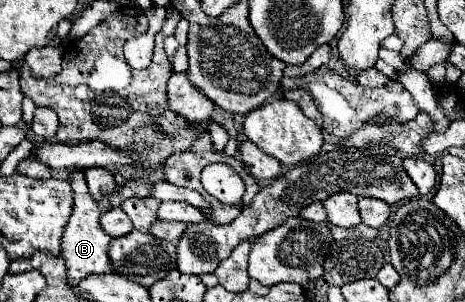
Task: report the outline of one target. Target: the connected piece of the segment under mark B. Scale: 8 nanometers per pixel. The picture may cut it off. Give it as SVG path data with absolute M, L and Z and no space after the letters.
M83 170L71 172L69 184L73 190L73 212L67 220L65 232L61 236L61 254L63 254L63 260L67 264L67 282L71 286L77 286L79 280L83 280L85 276L111 272L111 260L107 258L107 246L111 242L111 236L107 232L103 232L103 228L99 226L99 208L87 190Z

